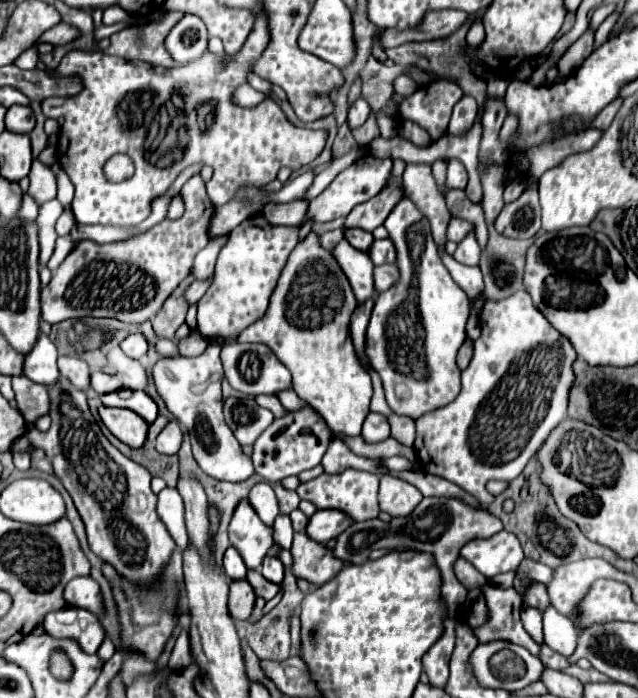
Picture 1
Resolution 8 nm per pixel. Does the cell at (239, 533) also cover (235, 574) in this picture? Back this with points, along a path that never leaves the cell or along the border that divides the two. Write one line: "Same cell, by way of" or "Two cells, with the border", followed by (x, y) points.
Two cells, with the border (231, 545), (240, 553), (240, 556), (242, 557), (244, 564), (246, 565), (247, 571)

